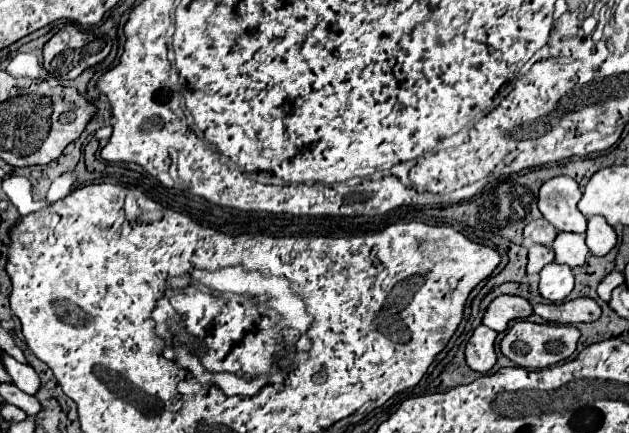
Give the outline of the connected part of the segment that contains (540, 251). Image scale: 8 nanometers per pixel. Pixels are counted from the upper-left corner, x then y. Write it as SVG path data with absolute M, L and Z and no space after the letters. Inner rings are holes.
M539 244L531 246L531 248L529 248L527 274L529 274L529 276L539 274L539 272L543 270L543 266L547 266L547 264L553 262L553 260L555 260L555 254L553 254L553 250L551 250L549 246L539 246Z

